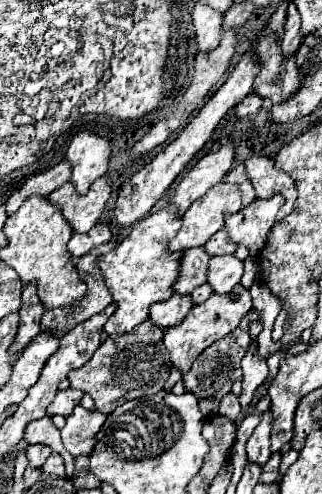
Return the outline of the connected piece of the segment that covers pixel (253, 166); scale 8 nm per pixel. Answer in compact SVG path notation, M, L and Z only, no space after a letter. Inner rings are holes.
M252 156L244 162L246 174L254 186L256 198L272 198L274 194L282 194L285 198L285 204L278 212L276 221L281 220L293 209L294 200L296 200L296 188L294 182L288 174L280 172L274 168L274 162L266 156Z

